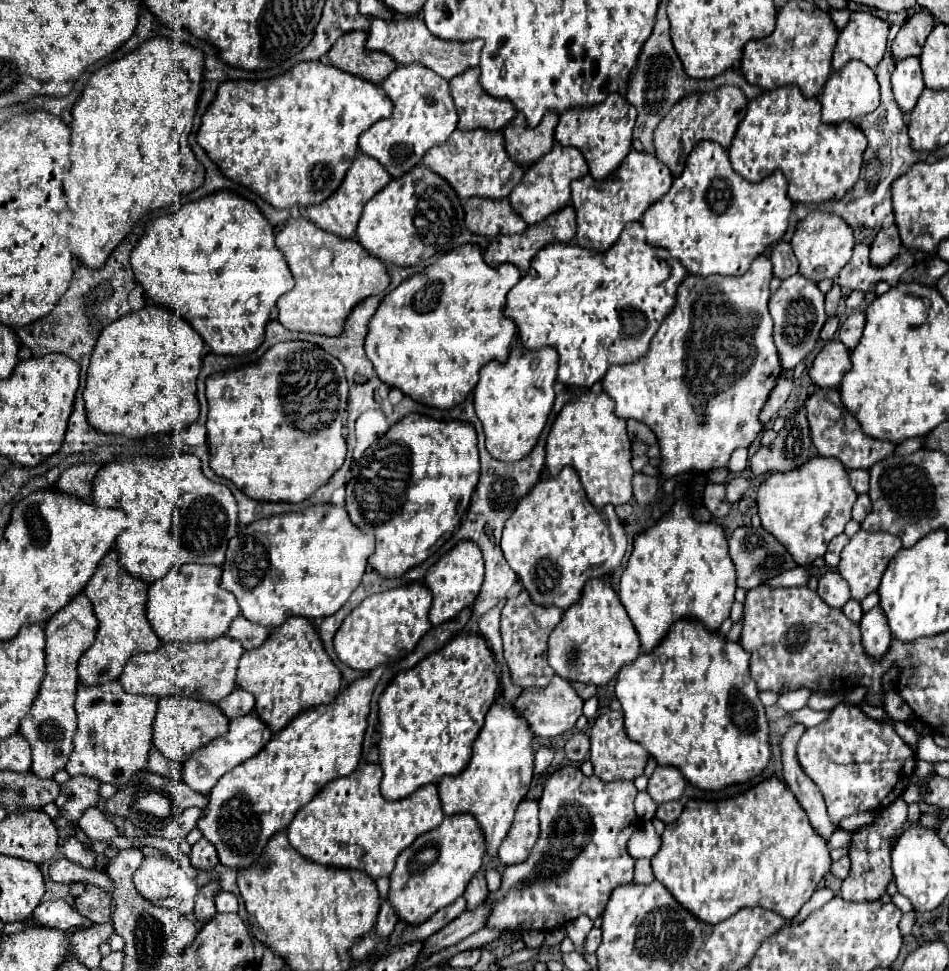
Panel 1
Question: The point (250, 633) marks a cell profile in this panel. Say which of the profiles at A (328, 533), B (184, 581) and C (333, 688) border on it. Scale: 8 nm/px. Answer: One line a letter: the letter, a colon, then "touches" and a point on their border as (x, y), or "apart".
A: touches (255, 622)
B: touches (231, 622)
C: touches (261, 644)

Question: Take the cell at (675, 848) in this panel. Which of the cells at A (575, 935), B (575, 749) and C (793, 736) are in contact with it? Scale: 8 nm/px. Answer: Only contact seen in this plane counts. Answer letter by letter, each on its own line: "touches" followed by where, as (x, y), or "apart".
A: apart
B: apart
C: touches (803, 809)

